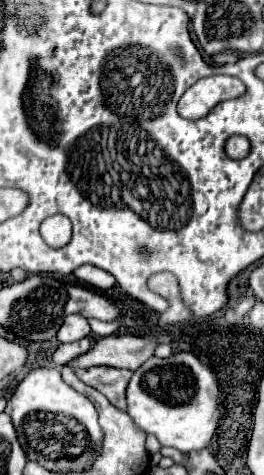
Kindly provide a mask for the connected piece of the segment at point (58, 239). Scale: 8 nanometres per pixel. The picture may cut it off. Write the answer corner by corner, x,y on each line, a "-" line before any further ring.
52,215
52,217
44,219
40,225
40,235
50,247
54,247
54,249
64,247
72,237
70,219
66,215

